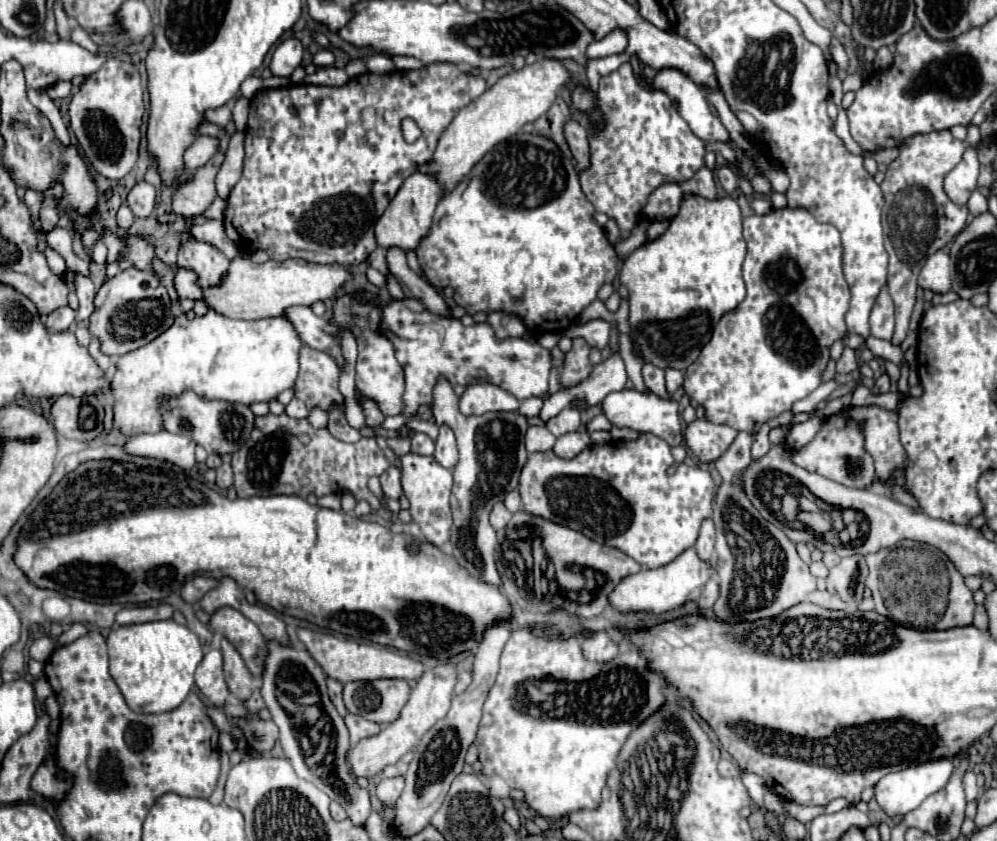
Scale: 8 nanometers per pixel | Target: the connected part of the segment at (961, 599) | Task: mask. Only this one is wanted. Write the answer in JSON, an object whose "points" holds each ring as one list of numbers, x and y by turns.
{"points":[[953,565,947,569,951,579,949,605,945,615,937,623,937,629,951,629,955,625,969,625,973,621,973,609,975,609,973,593,967,589,967,585,963,583,963,575]]}

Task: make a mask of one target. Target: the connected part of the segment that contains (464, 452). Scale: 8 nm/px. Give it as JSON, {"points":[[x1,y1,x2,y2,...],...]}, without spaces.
{"points":[[439,379,433,399,435,423,449,425,457,437,459,447,459,463,453,469,455,483,451,495,453,557,465,571,469,571,471,577,503,589,501,577,495,567,497,535,495,529,489,525,489,513,495,503,503,501,507,491,513,491,519,485,519,475,527,461,527,451,523,443,527,419,519,413,485,413,481,417,463,417,459,413,453,387,445,379]]}

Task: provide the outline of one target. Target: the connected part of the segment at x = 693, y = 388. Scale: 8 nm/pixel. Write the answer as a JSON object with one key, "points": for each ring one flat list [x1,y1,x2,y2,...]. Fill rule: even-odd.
{"points":[[773,209,767,215,751,215,743,219,743,237,747,241,747,257,743,263,743,279,747,285,745,301,721,317,711,341,701,349,697,361,687,367,685,393,705,407,713,423,735,427,737,431,757,433,761,425,789,411,799,399,805,399,821,385,821,373,829,363,829,349,837,339,847,335,843,315,849,309,849,285,843,275,841,235,833,225,823,225,805,209],[769,325,783,327,783,339,769,345]]}

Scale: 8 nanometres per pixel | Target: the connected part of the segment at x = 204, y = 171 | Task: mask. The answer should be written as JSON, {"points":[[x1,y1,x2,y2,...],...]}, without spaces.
{"points":[[217,151,213,155,213,159,199,167,191,179,179,183,173,189,173,199,171,199,171,207,177,215,185,215,185,217,193,217,193,215,201,215,211,201,215,199,215,173,219,171,219,165,223,163,223,153]]}

